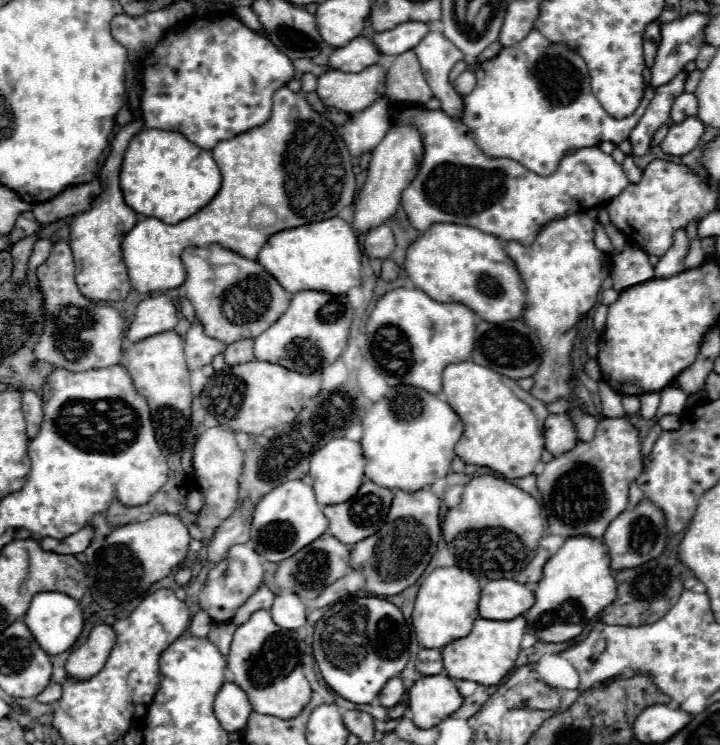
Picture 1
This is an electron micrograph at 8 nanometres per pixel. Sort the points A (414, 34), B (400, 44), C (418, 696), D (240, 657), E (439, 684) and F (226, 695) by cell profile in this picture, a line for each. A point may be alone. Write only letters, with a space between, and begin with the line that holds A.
A B
C E
D
F

